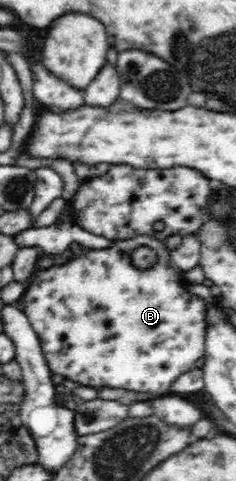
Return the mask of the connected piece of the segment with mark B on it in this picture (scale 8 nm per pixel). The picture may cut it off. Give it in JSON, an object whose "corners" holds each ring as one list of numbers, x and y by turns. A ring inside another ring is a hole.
{"corners":[[136,234,130,238,119,239,114,241,111,246,90,249,86,256,74,258,74,260,70,260,68,264,64,264,60,268,44,269,44,272,38,272,38,276,32,280,28,292,24,292,24,304,26,306,24,306,23,311,26,313,32,329,38,335,43,360,46,360,47,368,50,369,52,374,62,374,66,379,78,382,80,385,95,388,107,386,110,388,125,388,136,392,162,394,162,392,168,391,170,384,178,376,182,376,184,372,190,372,205,353,205,330,206,325,209,325,208,303,205,298,194,295,192,291,188,290,188,286,184,288,184,280,172,268,172,255,169,254,169,249,154,234],[139,246,148,246,157,254,157,263,146,270,136,267,130,259,130,252,136,250]]}

